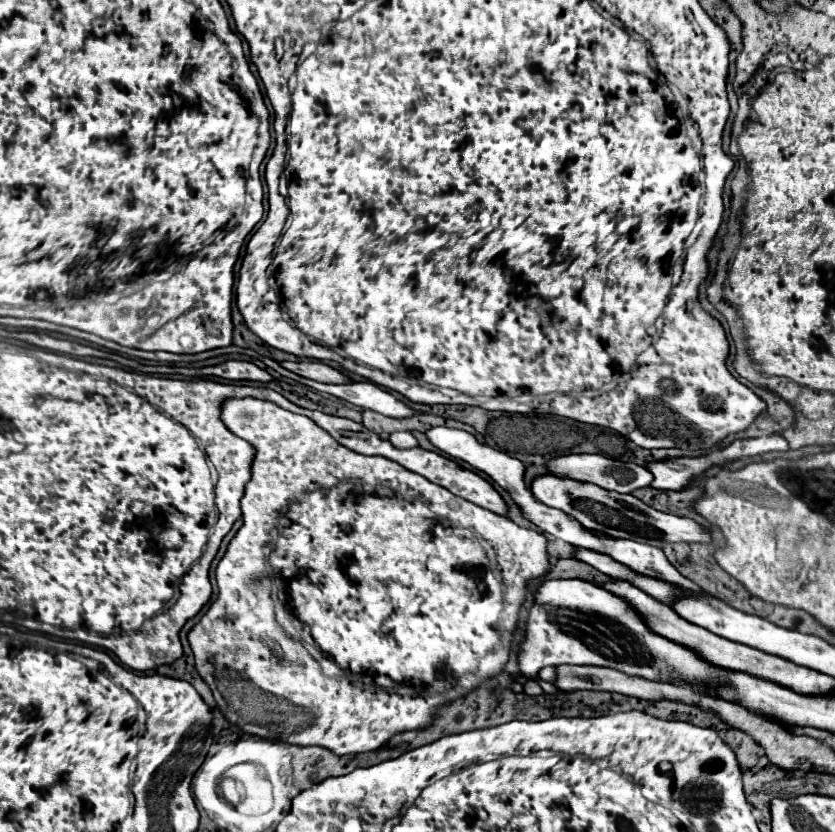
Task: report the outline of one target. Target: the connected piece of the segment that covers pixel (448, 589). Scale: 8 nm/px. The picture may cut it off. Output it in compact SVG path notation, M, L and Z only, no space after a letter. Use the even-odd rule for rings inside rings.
M228 398L220 406L220 420L232 434L254 446L256 454L250 466L252 478L242 496L244 524L230 540L216 568L218 598L190 630L188 642L196 658L196 670L214 692L214 700L228 722L246 734L262 738L264 706L278 704L280 714L294 714L300 706L310 710L310 726L296 732L296 746L322 746L334 754L374 752L396 734L428 728L440 708L473 690L473 679L476 683L488 680L502 671L511 648L494 651L500 642L498 629L521 628L520 613L532 602L528 582L542 580L552 570L548 540L542 534L520 528L510 518L458 498L388 458L350 452L318 428L318 424L310 422L310 418L288 412L274 402ZM324 480L333 485L312 490ZM302 494L304 498L290 504L276 524L280 508ZM270 528L274 528L272 552L264 546L270 542ZM274 578L288 582L288 590L304 590L304 596L310 596L310 640L304 640L294 628L288 610L278 605L278 598L272 599ZM362 688L374 688L376 692L393 690L402 696L374 696L374 692L362 692Z

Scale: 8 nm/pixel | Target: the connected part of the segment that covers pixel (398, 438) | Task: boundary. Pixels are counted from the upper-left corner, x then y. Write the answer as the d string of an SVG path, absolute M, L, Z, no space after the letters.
M394 432L394 434L390 434L388 440L390 440L396 448L404 448L404 450L418 446L416 438L414 438L410 432Z

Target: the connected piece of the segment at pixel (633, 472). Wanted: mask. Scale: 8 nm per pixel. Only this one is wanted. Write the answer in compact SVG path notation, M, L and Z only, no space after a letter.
M568 454L568 456L560 456L550 460L548 470L556 476L570 476L574 480L586 480L592 484L598 484L600 488L608 488L614 492L622 492L622 494L632 494L638 488L646 488L652 484L654 476L650 476L648 468L642 468L638 464L632 462L624 462L624 460L614 460L602 454Z

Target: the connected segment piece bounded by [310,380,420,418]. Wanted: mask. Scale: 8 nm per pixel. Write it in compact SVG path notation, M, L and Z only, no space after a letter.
M310 380L310 388L318 392L332 394L336 398L342 398L354 406L374 410L378 414L390 416L390 418L410 418L420 414L418 410L406 406L402 400L394 398L390 392L382 390L374 382L350 382L350 384L322 384Z

